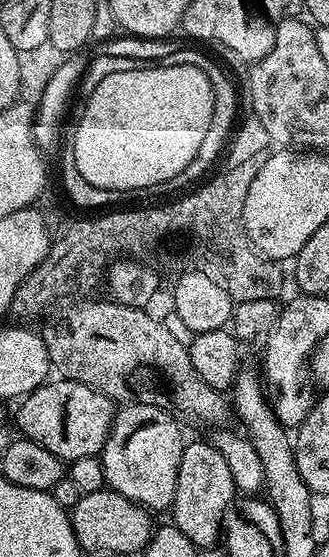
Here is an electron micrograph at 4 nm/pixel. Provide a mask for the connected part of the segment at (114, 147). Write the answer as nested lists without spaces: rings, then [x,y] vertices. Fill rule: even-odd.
[[[148,65],[144,69],[111,73],[87,96],[84,112],[76,123],[70,147],[74,151],[77,167],[86,181],[98,189],[123,193],[140,191],[143,187],[156,187],[159,183],[171,184],[178,173],[194,161],[206,129],[210,129],[210,117],[214,113],[214,95],[206,73],[190,65]]]

